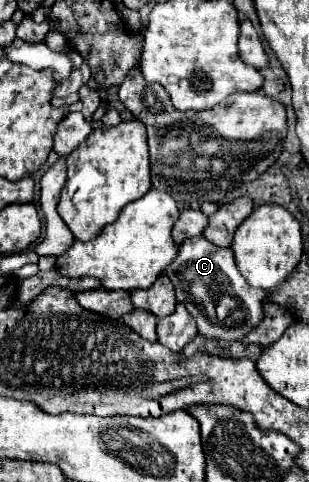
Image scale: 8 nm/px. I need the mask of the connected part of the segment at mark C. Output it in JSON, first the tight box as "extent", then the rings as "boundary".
{"extent":[166,237,268,341],"boundary":[[[204,237],[188,239],[188,243],[178,247],[178,255],[168,265],[166,277],[174,283],[178,303],[182,303],[188,313],[192,313],[198,333],[206,339],[242,341],[264,319],[268,291],[250,287],[236,269],[234,253],[208,243]]]}

